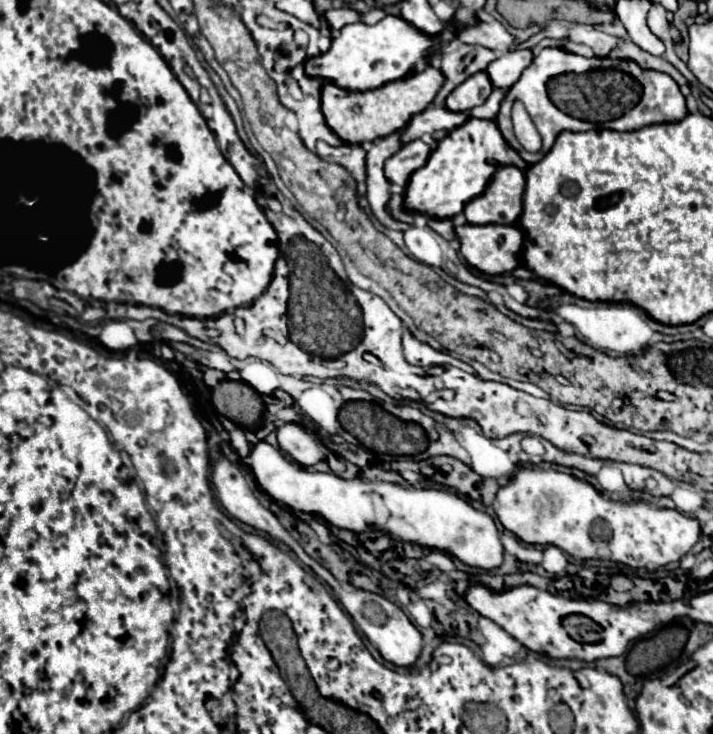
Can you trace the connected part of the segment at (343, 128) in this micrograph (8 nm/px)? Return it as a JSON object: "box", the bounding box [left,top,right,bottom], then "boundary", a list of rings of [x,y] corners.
{"box":[321,66,443,144],"boundary":[[[427,66],[421,72],[367,92],[347,92],[333,82],[325,82],[321,92],[321,110],[325,114],[327,124],[333,128],[333,132],[337,132],[341,140],[349,144],[363,144],[367,140],[383,138],[405,128],[417,112],[423,112],[433,102],[443,82],[443,72],[433,66]]]}

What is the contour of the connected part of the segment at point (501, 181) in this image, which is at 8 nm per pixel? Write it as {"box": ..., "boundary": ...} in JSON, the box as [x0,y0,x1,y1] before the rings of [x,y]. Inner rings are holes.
{"box":[463,166,525,224],"boundary":[[[515,166],[499,168],[489,188],[473,198],[463,214],[469,224],[517,224],[523,212],[525,174]]]}

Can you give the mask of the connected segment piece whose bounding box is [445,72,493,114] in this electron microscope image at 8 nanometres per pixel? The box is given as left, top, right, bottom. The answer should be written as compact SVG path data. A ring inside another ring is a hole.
M477 72L477 76L471 76L465 80L465 84L459 84L445 100L445 106L453 112L467 112L479 104L483 104L493 90L493 84L489 80L487 72Z

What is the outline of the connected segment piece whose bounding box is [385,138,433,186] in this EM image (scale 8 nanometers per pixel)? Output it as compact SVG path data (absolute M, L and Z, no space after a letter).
M421 138L405 144L395 156L387 160L385 176L397 186L407 186L411 174L429 160L431 152L433 152L433 146L423 142Z

